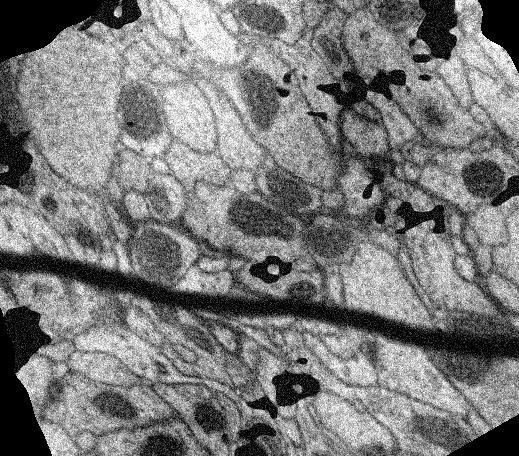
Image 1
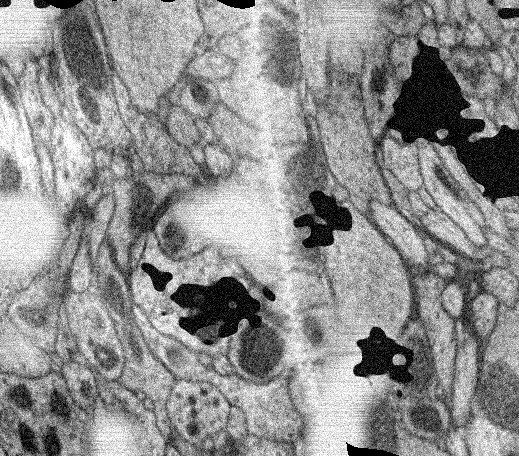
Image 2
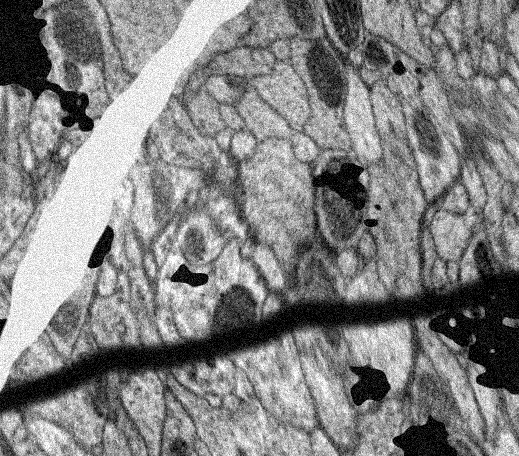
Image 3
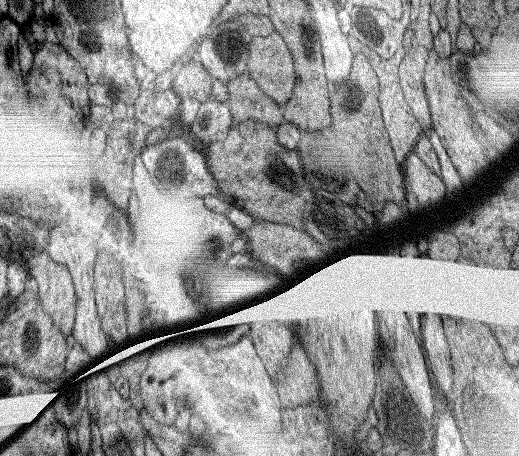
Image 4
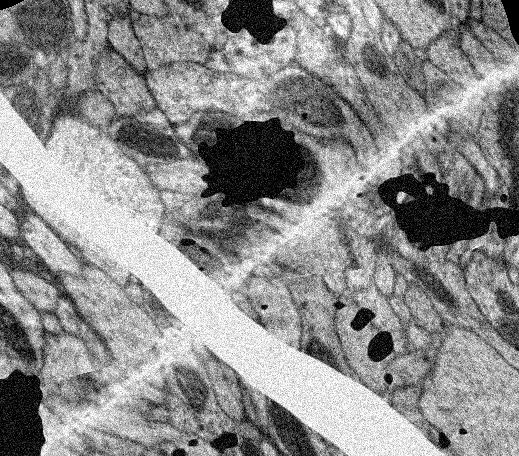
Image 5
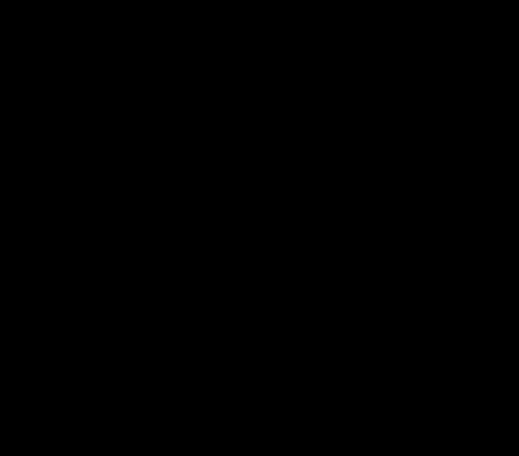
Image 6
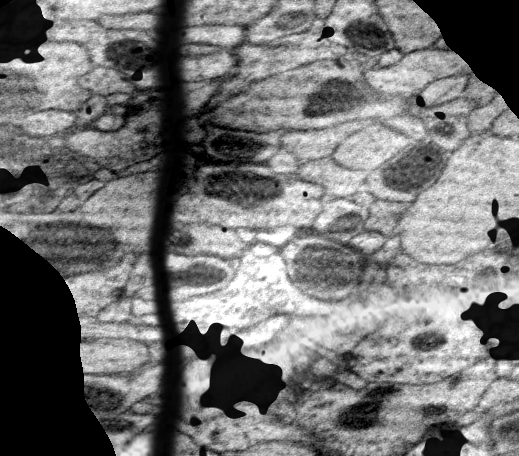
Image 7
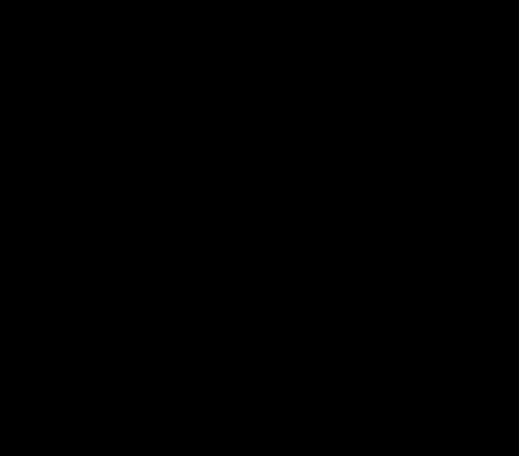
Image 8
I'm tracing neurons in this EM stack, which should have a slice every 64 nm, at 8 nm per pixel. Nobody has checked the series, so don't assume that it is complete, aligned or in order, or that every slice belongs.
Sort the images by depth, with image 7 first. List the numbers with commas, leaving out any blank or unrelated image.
7, 1, 4, 2, 3, 5

